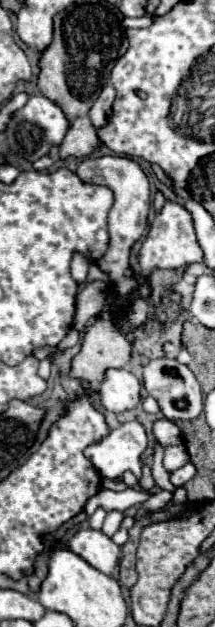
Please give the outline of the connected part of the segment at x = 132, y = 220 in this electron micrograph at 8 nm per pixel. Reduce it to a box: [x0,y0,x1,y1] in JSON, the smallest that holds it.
[76,155,150,305]

